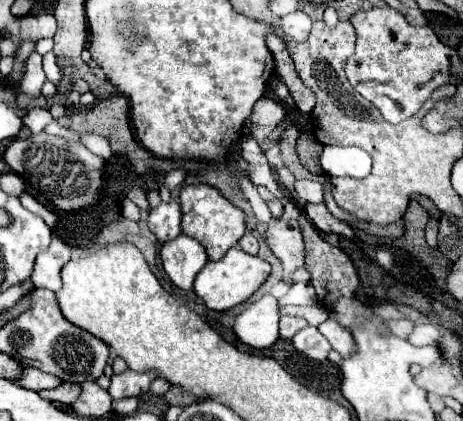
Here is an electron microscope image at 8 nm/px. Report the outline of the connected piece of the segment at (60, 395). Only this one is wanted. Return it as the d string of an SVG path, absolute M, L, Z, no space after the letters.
M62 383L56 389L40 391L42 399L48 399L52 403L62 403L62 405L72 405L78 395L80 395L80 385L72 385L72 383Z

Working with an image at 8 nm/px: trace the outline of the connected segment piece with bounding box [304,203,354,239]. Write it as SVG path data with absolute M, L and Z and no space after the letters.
M308 203L308 205L304 207L304 211L306 211L308 219L310 219L320 231L324 231L324 233L336 233L336 235L342 235L342 237L348 237L348 239L354 237L354 231L352 231L344 221L336 219L336 217L326 209L324 203L318 203L318 205Z

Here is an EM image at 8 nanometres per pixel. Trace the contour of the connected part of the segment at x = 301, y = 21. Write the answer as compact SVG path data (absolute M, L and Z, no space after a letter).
M294 13L294 15L284 17L282 25L290 37L294 37L296 41L302 41L306 33L310 31L310 17L306 13Z

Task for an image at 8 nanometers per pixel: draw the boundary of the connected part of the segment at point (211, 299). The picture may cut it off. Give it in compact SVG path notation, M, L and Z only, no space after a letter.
M232 247L220 261L208 261L206 267L196 275L194 291L198 297L204 299L206 307L214 311L226 311L234 305L246 301L270 275L270 263L260 257L248 255L238 247Z

